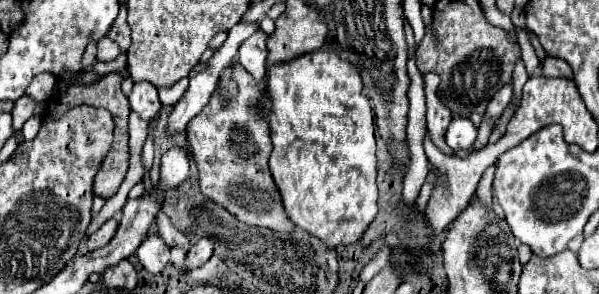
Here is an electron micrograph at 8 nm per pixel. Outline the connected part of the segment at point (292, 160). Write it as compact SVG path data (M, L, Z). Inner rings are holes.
M311 51L289 63L269 67L267 93L271 97L273 153L269 167L287 217L303 231L321 239L327 247L353 245L361 239L377 215L377 169L375 169L375 121L357 69L331 51Z

